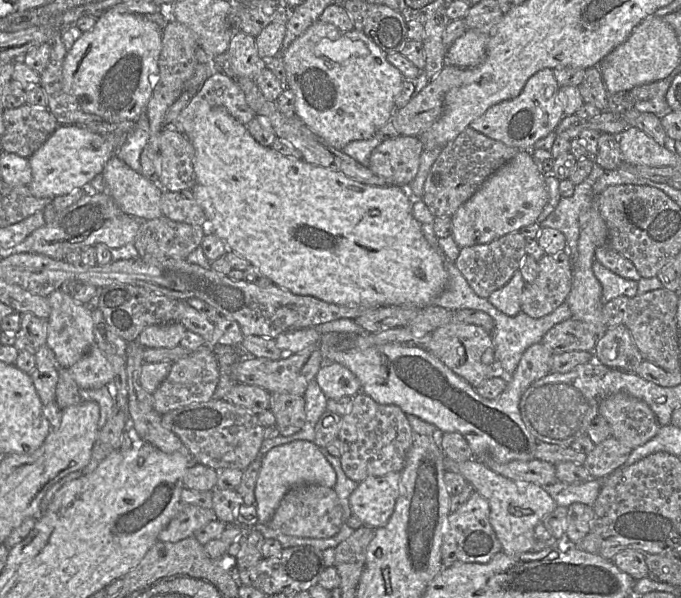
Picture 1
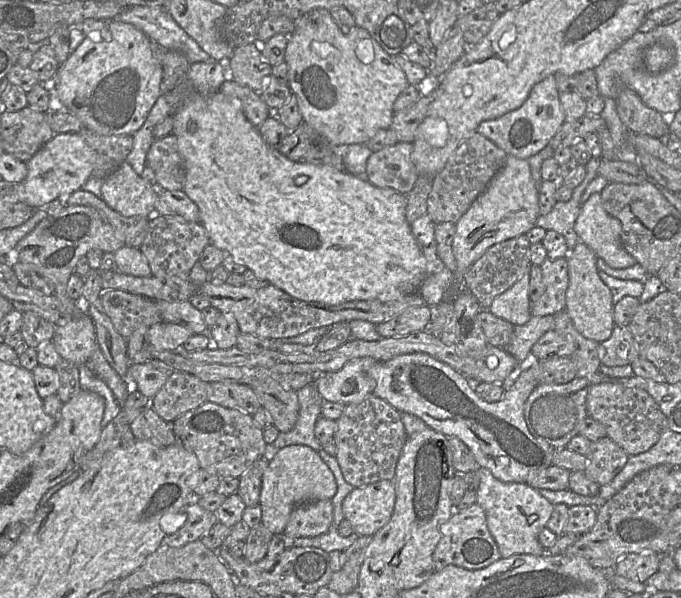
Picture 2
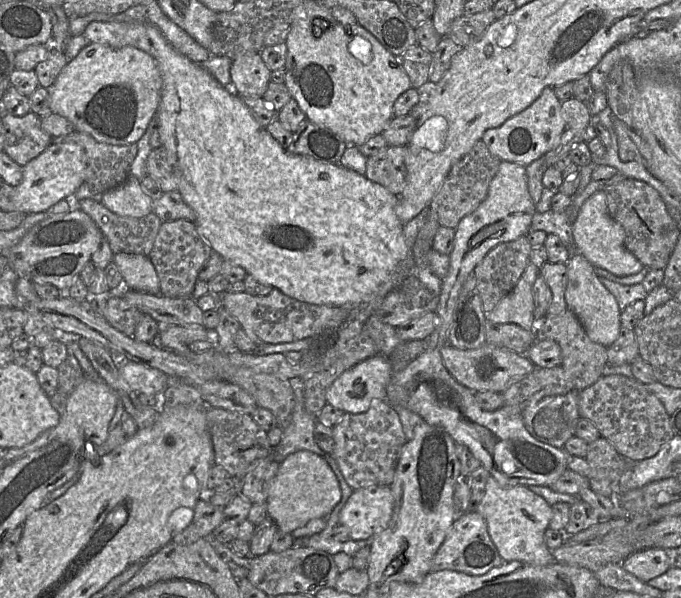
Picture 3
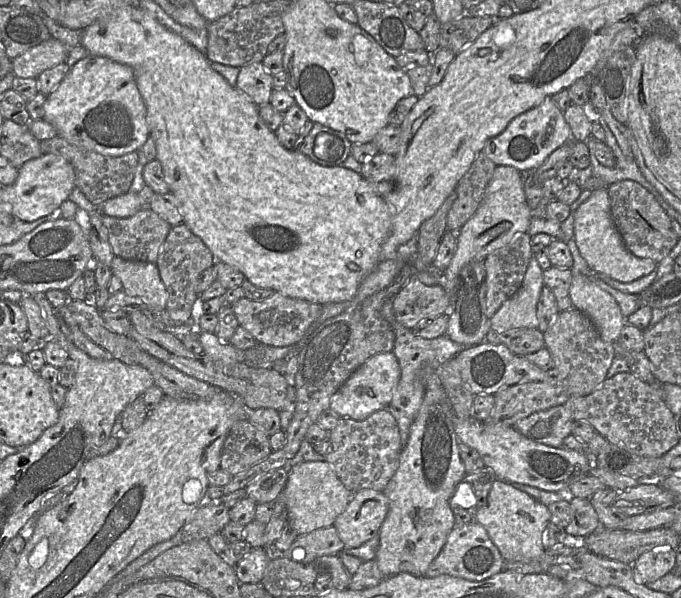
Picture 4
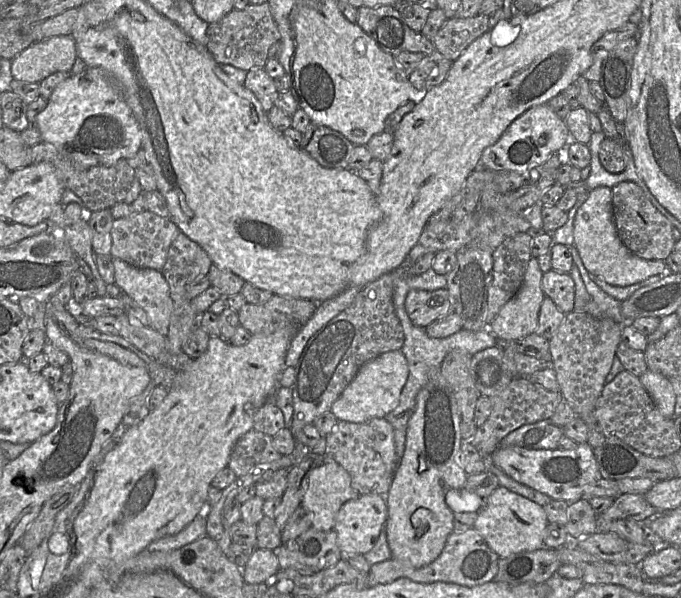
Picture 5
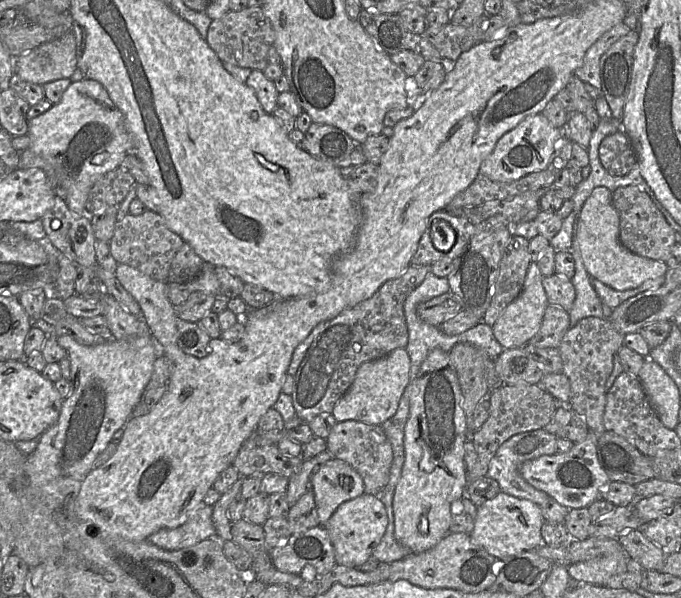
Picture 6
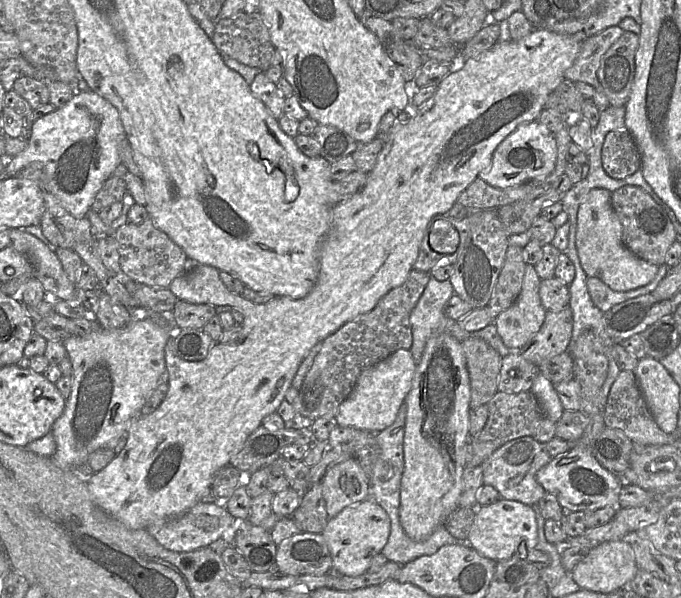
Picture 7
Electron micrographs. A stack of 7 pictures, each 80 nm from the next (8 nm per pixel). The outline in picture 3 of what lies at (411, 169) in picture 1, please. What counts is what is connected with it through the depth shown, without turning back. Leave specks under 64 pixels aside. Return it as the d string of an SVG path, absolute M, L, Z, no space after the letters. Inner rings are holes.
M387 146L367 159L366 178L387 188L398 196L406 186L405 165L407 147Z

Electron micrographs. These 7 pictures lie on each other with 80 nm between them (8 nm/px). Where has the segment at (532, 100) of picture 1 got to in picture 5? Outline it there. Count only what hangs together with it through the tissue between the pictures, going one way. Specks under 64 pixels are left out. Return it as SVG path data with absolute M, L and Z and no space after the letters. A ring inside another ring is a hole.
M548 104L534 106L516 118L501 137L482 152L482 168L494 171L526 173L564 149L571 141L565 120L561 119Z

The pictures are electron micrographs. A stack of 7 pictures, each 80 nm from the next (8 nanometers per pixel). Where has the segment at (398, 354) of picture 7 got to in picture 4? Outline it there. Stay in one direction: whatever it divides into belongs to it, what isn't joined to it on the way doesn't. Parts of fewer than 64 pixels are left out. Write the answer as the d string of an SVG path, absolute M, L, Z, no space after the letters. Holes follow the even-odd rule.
M391 352L378 353L369 358L332 395L330 408L341 418L364 420L390 404L401 376L399 362Z

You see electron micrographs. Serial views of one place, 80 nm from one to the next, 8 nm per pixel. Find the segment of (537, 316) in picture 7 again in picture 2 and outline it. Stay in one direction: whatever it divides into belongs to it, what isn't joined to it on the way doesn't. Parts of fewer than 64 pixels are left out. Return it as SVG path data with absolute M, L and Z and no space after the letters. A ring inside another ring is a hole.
M530 268L513 286L493 300L489 312L514 326L526 324L532 316L529 283Z

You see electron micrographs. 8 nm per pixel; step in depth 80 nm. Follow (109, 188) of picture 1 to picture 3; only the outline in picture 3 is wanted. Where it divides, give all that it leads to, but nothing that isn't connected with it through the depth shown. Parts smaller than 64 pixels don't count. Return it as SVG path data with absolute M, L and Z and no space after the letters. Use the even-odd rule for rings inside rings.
M129 175L124 183L100 196L100 202L120 216L143 217L153 212L154 199L143 191L141 180Z

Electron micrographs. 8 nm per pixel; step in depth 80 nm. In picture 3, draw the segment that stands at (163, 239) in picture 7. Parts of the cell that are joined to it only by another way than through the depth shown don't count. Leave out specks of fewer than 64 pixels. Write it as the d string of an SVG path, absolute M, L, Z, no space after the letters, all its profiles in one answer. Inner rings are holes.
M96 199L73 202L97 224L114 254L125 252L149 256L162 224L154 212L143 217L126 217L111 212Z

